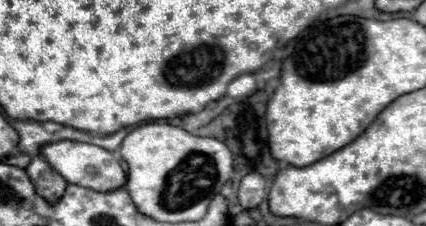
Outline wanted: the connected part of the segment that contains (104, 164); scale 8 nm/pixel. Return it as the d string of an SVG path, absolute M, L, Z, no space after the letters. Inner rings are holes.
M60 140L60 142L52 142L52 144L44 144L40 148L40 154L70 184L78 184L78 186L92 188L98 192L110 192L112 188L122 188L126 184L126 172L122 170L120 162L114 158L112 152L108 152L100 146L84 144L84 142L72 142L72 140Z

